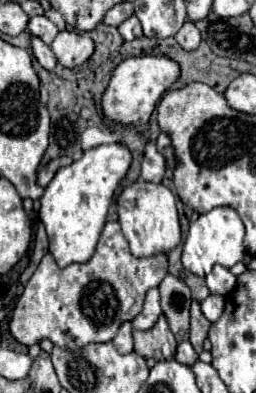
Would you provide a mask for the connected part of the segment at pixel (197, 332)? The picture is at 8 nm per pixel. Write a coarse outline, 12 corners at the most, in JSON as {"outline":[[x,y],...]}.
{"outline":[[191,302],[191,344],[203,352],[211,322],[201,314],[199,302]]}

